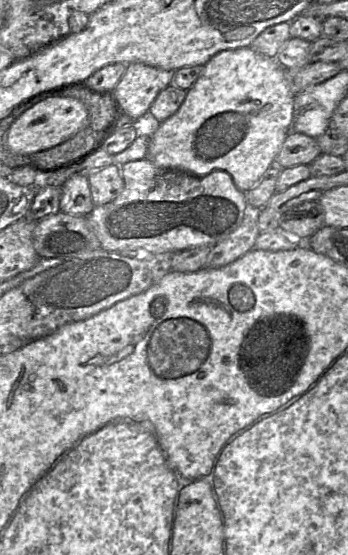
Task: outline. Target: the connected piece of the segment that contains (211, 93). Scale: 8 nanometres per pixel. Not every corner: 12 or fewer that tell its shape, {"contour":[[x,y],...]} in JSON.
{"contour":[[204,66],[146,159],[253,188],[292,131],[285,69]]}

